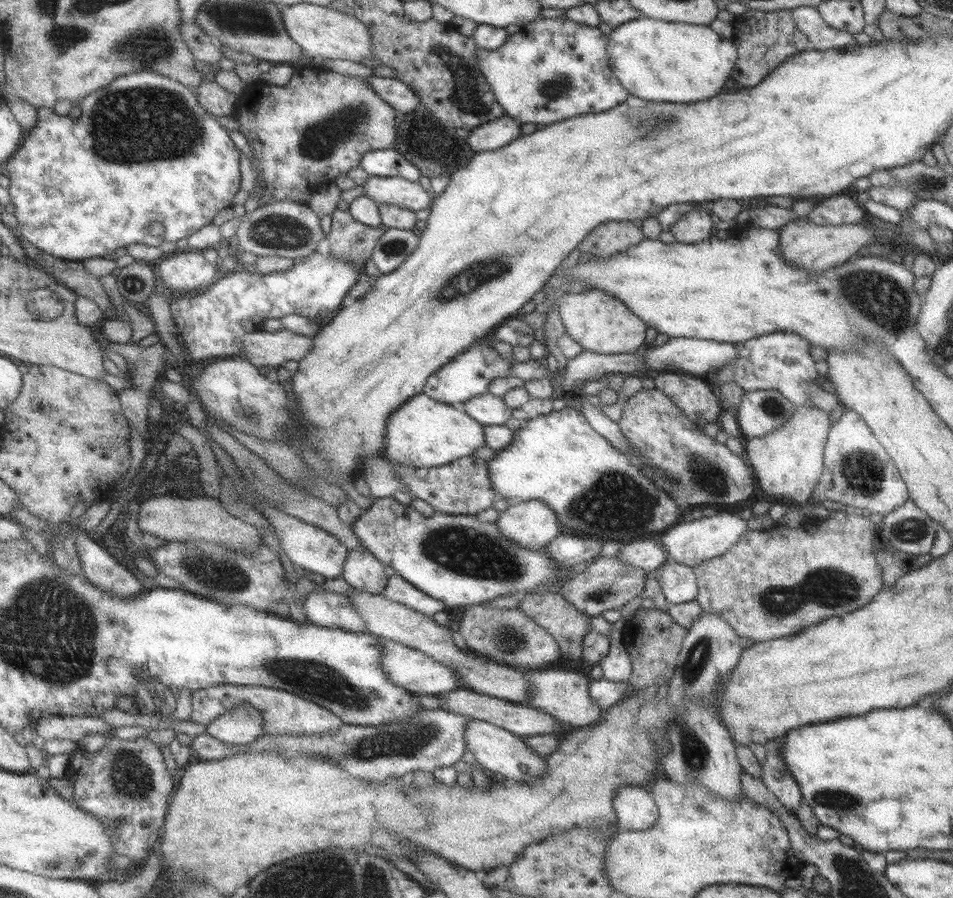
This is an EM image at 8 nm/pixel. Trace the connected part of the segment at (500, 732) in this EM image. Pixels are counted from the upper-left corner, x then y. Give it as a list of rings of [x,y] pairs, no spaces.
[[[472,719],[467,722],[467,748],[476,753],[481,765],[498,774],[499,777],[519,781],[533,781],[542,776],[547,769],[548,756],[542,756],[527,743],[524,736],[518,736],[507,728],[488,721]]]

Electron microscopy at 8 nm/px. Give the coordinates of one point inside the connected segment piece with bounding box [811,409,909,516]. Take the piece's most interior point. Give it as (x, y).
(858, 472)

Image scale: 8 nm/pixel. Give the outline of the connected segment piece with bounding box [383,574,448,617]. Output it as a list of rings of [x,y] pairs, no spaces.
[[[400,574],[391,577],[391,582],[384,590],[383,595],[432,617],[448,608],[447,603],[443,600],[430,596],[430,594],[424,592],[424,589],[418,588]]]

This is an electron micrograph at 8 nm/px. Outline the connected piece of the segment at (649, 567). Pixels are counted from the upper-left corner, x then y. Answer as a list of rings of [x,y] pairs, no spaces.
[[[654,538],[624,543],[615,558],[619,558],[626,566],[641,568],[649,573],[667,561],[667,554],[659,539]]]

